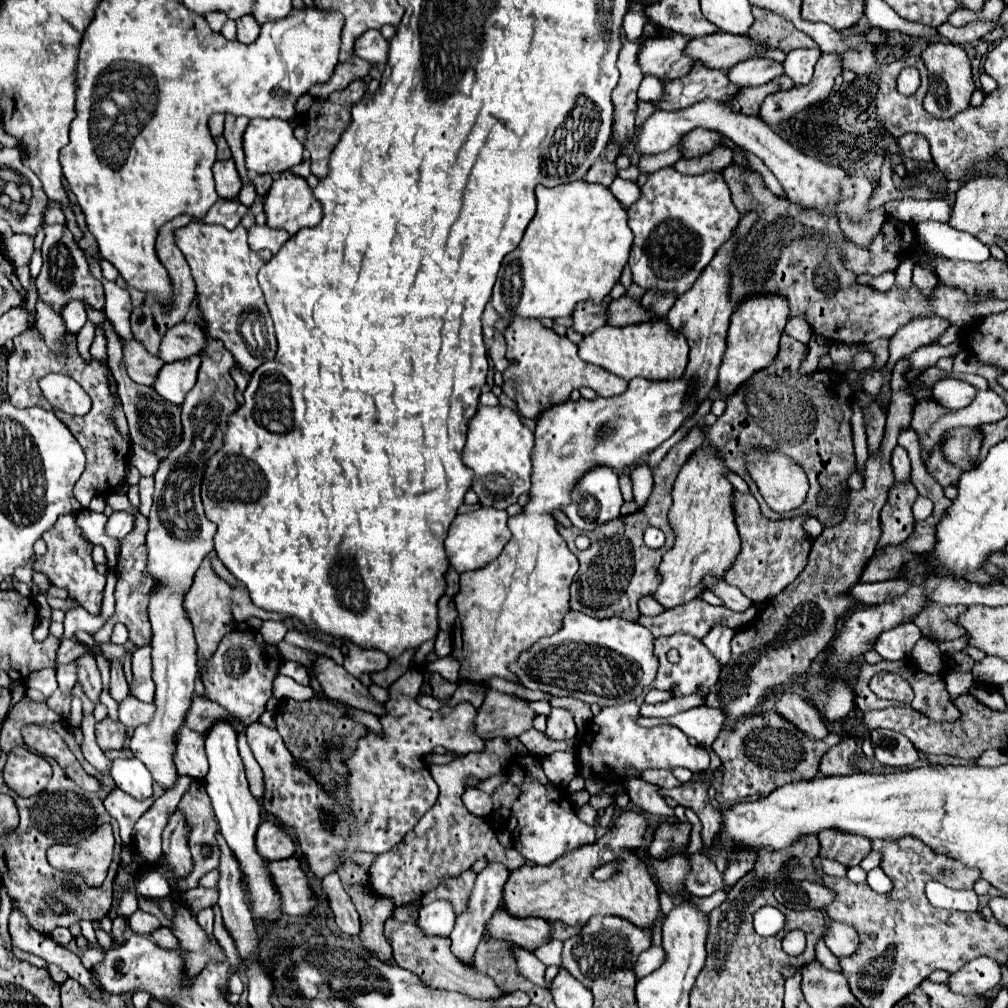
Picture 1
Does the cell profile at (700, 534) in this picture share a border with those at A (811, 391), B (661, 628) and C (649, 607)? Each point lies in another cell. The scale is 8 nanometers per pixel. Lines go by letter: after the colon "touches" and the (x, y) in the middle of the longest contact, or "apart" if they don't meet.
A: touches (718, 456)
B: touches (682, 604)
C: touches (657, 601)

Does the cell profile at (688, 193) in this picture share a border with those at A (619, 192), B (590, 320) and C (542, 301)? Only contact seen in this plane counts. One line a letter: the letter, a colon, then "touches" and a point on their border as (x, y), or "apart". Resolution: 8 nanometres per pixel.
A: touches (637, 197)
B: apart
C: touches (632, 235)

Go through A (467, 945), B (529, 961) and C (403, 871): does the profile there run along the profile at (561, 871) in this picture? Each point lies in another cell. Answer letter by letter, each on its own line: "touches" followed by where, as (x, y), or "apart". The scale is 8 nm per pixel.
A: touches (503, 889)
B: apart
C: touches (518, 867)

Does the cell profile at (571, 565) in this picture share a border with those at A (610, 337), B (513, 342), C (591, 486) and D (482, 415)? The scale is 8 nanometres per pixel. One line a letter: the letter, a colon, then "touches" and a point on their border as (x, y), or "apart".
A: touches (655, 379)
B: touches (615, 395)
C: touches (584, 474)
D: touches (531, 461)

